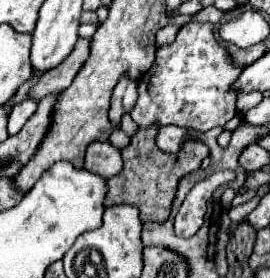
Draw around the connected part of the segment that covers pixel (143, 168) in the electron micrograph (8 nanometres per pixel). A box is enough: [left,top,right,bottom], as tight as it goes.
[104,127,194,223]

